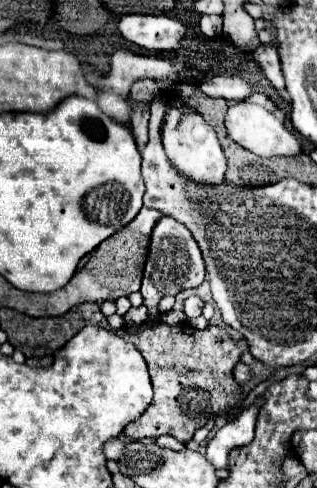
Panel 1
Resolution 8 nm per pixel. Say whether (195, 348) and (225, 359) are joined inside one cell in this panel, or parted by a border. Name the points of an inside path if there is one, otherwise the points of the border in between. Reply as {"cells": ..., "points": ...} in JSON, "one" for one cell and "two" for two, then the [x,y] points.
{"cells":"one","points":[[210,351],[224,360]]}

